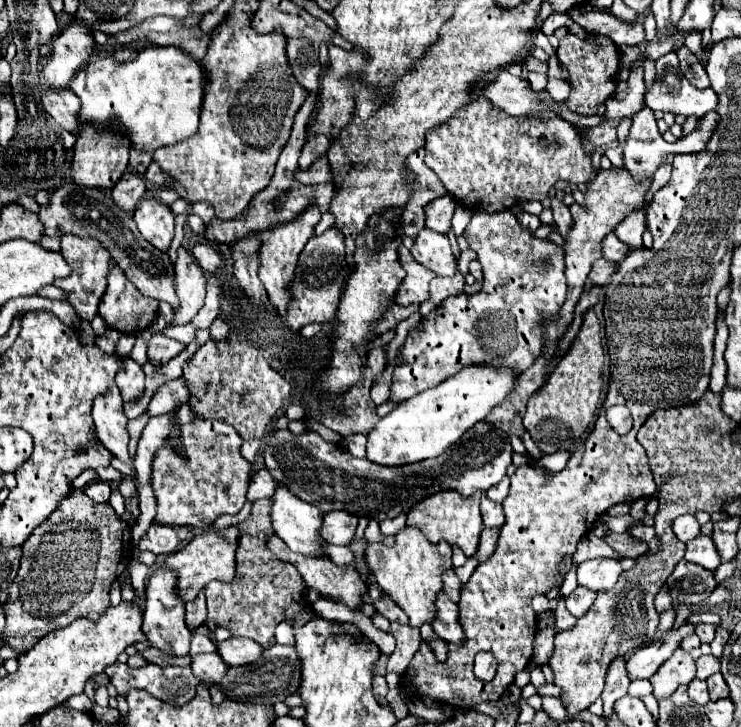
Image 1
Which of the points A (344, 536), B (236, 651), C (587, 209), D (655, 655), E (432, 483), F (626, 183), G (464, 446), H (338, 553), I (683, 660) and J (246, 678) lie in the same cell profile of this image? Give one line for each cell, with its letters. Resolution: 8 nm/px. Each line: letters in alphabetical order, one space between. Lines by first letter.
A
B
C F
D
E G
H
I
J

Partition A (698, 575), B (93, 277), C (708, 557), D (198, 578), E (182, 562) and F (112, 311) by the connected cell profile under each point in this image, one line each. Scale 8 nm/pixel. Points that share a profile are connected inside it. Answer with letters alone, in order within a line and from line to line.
A
B
C
D E
F

